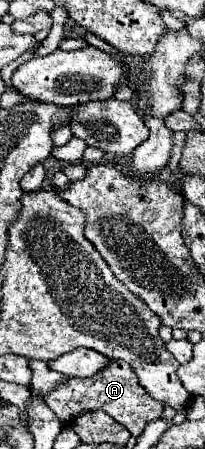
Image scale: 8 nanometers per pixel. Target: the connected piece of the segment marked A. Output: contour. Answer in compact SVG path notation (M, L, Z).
M110 360L98 374L88 378L68 378L54 386L50 394L44 396L44 402L48 408L54 410L58 420L62 424L70 424L72 418L78 414L90 410L104 410L108 416L112 416L116 422L126 426L130 432L142 432L144 426L156 418L162 416L164 406L154 400L144 388L140 388L140 382L136 380L136 374L124 360Z

